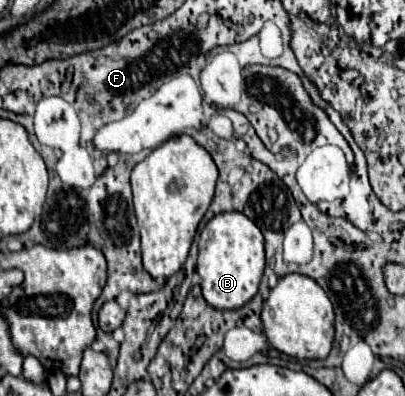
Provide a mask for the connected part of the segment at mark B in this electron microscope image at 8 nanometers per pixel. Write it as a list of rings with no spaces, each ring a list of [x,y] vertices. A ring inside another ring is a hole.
[[[242,212],[216,214],[200,232],[196,270],[202,278],[202,294],[206,302],[218,310],[234,310],[244,306],[256,292],[264,272],[264,238],[260,228]]]

